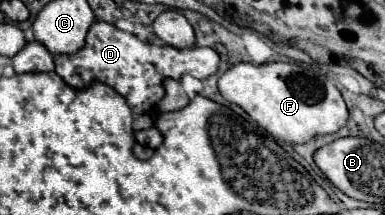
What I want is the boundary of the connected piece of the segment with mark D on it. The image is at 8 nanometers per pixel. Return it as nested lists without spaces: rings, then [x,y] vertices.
[[[95,22],[89,32],[87,32],[87,38],[85,38],[85,46],[73,54],[59,54],[55,56],[55,72],[73,88],[87,88],[91,82],[99,80],[99,82],[105,82],[109,84],[113,90],[117,90],[129,104],[129,108],[133,110],[133,114],[149,114],[157,102],[161,100],[161,96],[165,96],[165,90],[163,90],[163,80],[165,78],[175,78],[179,80],[181,74],[191,74],[199,80],[203,78],[209,78],[211,74],[215,74],[219,68],[219,54],[213,50],[213,48],[199,48],[199,46],[193,46],[193,48],[183,48],[183,50],[177,50],[173,46],[155,46],[155,44],[149,44],[149,42],[143,42],[139,40],[135,34],[127,34],[119,28],[115,28],[113,24],[107,24],[107,22]]]

